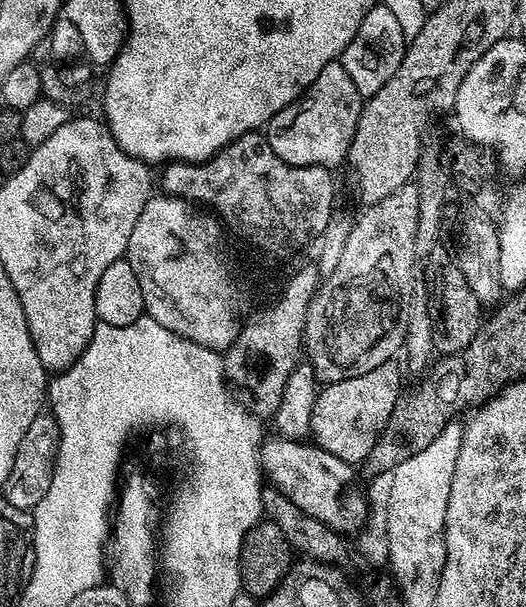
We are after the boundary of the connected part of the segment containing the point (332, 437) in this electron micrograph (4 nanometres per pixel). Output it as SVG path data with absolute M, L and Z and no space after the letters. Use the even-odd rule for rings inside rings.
M397 360L385 361L372 371L364 371L364 375L332 381L319 388L309 431L313 444L328 451L328 455L336 455L336 459L344 459L344 463L352 467L361 466L372 447L376 447L378 436L404 392L398 364Z

